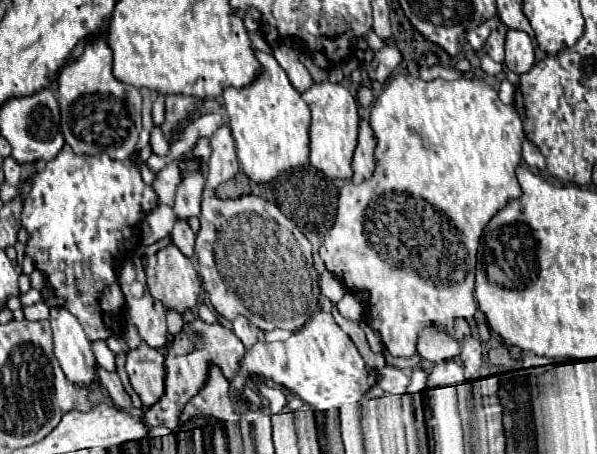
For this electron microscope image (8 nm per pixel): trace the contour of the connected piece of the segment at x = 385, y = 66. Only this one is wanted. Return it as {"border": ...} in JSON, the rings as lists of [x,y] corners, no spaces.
{"border":[[[383,46],[381,50],[375,52],[375,58],[371,62],[363,64],[363,68],[371,80],[385,84],[391,72],[399,64],[401,64],[401,52],[397,50],[397,46]]]}

